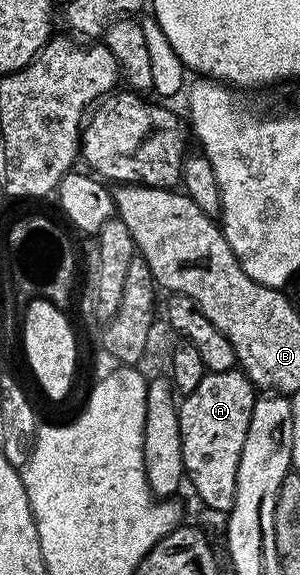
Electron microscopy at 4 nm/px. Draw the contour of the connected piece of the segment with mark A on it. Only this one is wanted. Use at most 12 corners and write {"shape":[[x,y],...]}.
{"shape":[[237,368],[179,403],[187,481],[212,510],[234,504],[258,391]]}

